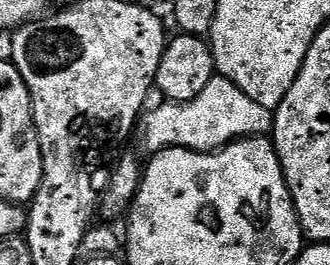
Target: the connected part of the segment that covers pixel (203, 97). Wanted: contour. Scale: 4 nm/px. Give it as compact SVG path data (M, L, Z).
M216 76L192 101L162 103L151 114L146 114L143 125L143 141L148 154L154 155L162 149L191 149L195 153L215 153L233 141L245 137L261 137L273 129L272 110L253 103L245 91L241 91L229 79Z

